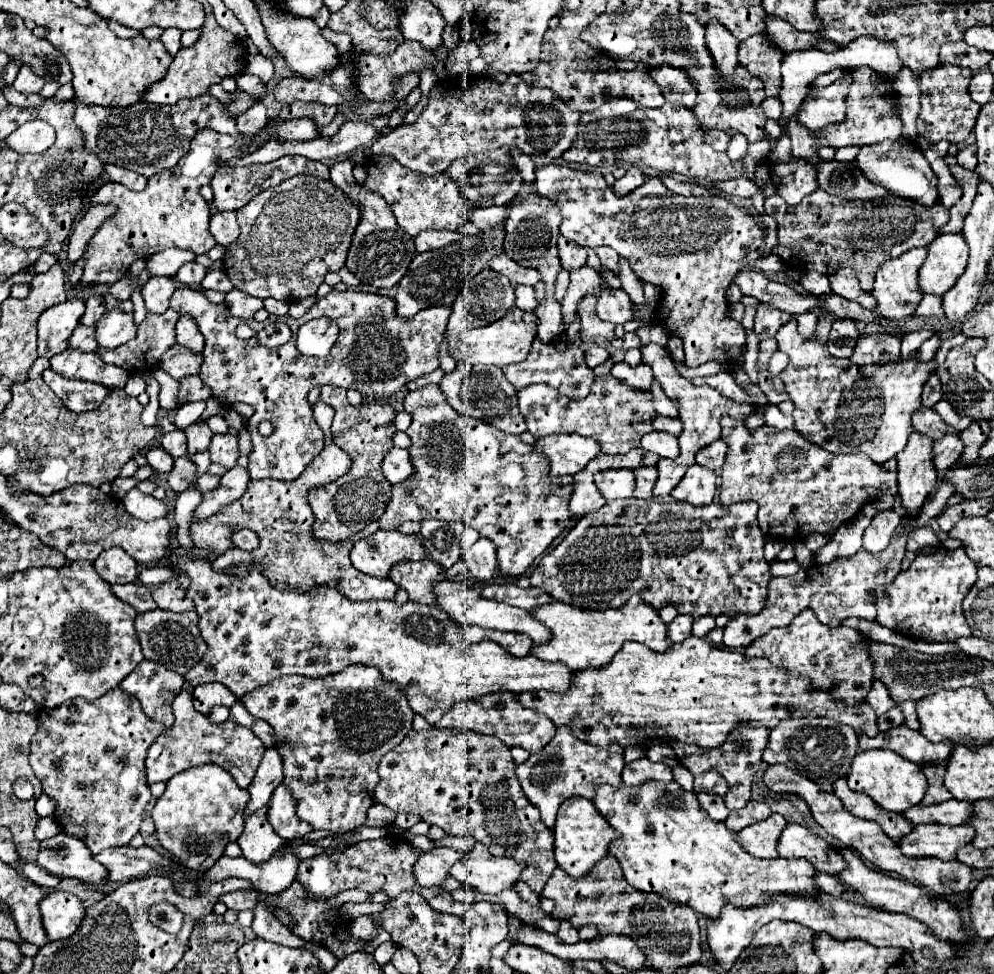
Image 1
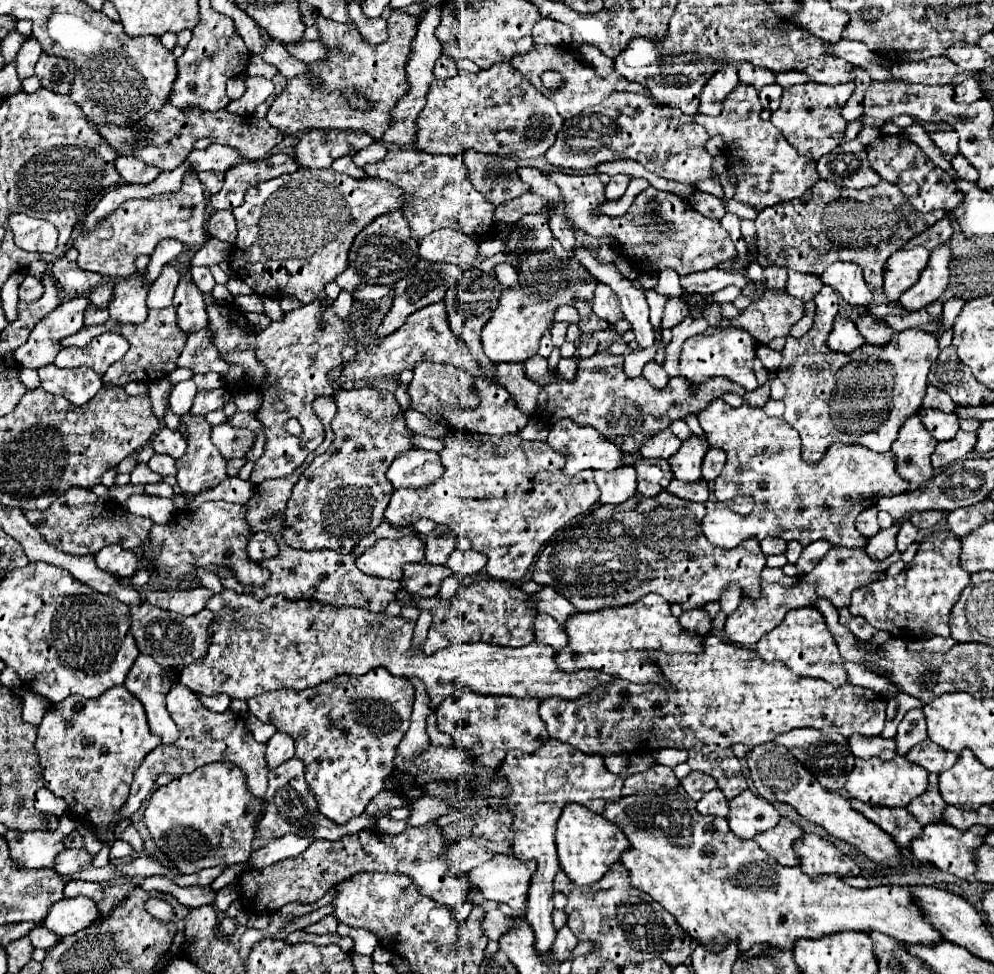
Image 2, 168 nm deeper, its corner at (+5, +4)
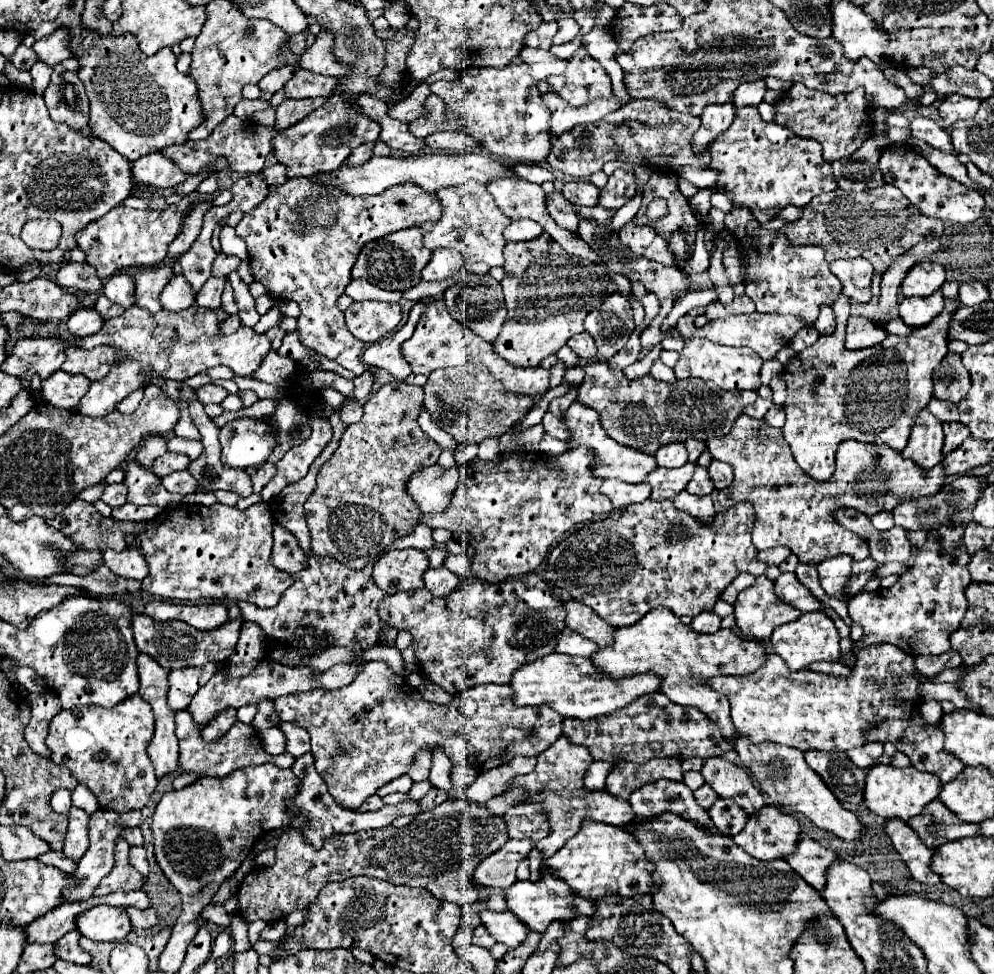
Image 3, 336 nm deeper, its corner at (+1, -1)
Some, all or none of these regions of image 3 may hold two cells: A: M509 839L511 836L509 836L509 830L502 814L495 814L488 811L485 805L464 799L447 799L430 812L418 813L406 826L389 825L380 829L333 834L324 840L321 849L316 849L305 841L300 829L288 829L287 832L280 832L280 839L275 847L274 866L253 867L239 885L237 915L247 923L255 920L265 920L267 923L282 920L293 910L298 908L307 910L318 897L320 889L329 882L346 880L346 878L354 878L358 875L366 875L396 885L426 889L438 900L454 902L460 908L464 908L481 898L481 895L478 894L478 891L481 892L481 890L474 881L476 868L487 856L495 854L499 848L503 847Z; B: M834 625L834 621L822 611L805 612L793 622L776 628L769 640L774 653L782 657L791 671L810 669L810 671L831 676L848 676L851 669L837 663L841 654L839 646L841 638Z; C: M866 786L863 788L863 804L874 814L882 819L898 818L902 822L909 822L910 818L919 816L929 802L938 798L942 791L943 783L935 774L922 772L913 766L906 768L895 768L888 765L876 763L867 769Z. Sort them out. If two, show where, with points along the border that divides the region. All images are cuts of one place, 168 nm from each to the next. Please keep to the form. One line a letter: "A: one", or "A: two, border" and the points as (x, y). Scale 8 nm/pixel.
A: one
B: two, border (836, 661), (819, 660), (813, 662), (809, 668)
C: one

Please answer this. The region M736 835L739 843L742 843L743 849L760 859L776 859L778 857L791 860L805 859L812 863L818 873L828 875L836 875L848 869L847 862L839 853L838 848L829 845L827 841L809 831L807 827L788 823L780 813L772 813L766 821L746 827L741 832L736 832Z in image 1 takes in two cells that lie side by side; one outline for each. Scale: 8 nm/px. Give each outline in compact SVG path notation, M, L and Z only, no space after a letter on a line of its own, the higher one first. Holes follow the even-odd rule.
M772 813L766 821L746 827L736 835L750 855L760 859L776 859L780 857L777 843L787 825L788 821L783 815Z
M788 823L779 837L777 848L781 858L805 859L818 873L836 875L848 869L838 848L801 825Z

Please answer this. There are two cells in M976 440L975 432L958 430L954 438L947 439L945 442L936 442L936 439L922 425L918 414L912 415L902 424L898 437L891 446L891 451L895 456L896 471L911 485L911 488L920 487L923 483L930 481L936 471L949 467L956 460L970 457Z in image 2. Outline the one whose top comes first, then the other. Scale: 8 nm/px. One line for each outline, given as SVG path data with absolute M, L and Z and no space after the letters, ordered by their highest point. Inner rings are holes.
M918 414L912 415L902 424L898 437L895 439L891 451L895 456L895 468L898 475L911 485L911 488L920 487L923 483L930 481L936 470L931 465L931 455L935 451L937 442L925 429Z
M958 430L956 436L945 442L937 442L935 451L931 455L931 465L936 471L949 467L956 460L970 457L977 435L975 432Z

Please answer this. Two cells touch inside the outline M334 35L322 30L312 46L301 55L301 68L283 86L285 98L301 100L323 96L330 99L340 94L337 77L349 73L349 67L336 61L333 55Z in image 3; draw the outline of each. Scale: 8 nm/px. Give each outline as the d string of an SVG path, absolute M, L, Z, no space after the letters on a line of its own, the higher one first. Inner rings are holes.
M322 30L315 37L312 46L301 55L301 67L314 73L331 77L342 77L349 73L349 67L336 61L333 55L334 35Z
M304 67L295 69L294 76L283 86L285 98L301 100L323 96L330 99L340 94L341 87L337 77L325 76L305 70Z

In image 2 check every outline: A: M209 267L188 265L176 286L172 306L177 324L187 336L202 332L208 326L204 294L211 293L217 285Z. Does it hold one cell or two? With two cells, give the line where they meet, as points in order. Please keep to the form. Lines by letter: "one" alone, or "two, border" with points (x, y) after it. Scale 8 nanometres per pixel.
A: two, border (186, 270), (190, 281), (203, 294)

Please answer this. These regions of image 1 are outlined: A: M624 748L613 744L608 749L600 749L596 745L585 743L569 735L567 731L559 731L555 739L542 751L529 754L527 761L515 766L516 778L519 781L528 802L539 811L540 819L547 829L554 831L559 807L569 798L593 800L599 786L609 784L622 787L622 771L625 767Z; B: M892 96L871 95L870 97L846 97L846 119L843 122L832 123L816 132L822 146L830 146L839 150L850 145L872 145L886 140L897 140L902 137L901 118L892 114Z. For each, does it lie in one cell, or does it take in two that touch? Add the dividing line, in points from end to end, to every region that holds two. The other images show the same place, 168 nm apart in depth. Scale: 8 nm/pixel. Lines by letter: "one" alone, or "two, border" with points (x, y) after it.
A: one
B: one

